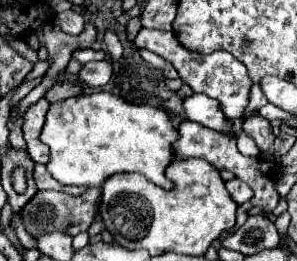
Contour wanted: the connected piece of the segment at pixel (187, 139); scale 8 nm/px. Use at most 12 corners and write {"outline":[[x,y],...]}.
{"outline":[[183,121],[175,159],[205,159],[253,191],[251,205],[271,213],[275,181],[235,139]]}

